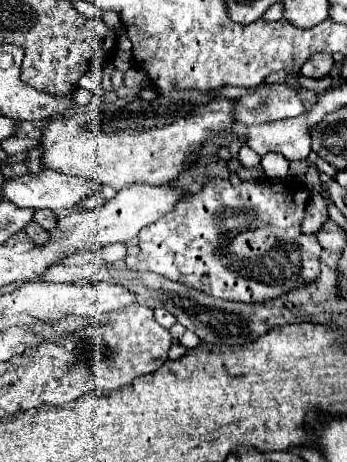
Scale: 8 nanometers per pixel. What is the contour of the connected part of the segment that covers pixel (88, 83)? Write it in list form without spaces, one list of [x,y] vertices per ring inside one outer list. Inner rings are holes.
[[[92,69],[90,73],[86,73],[86,75],[80,79],[78,85],[84,87],[84,89],[88,89],[88,91],[92,91],[94,95],[102,95],[102,93],[104,93],[104,91],[102,91],[102,71],[100,71],[100,69]]]

